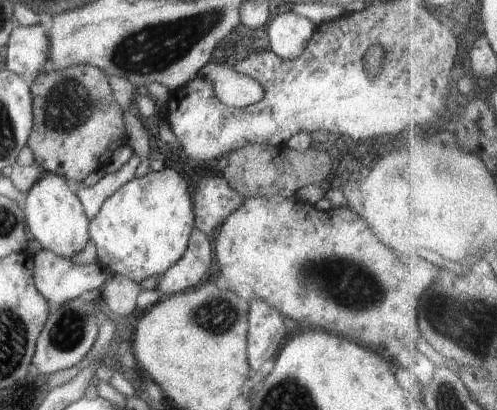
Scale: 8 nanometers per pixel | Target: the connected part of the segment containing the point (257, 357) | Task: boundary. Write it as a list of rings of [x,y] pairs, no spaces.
[[[263,300],[249,301],[247,317],[247,361],[251,372],[255,372],[261,363],[277,354],[288,320]]]

